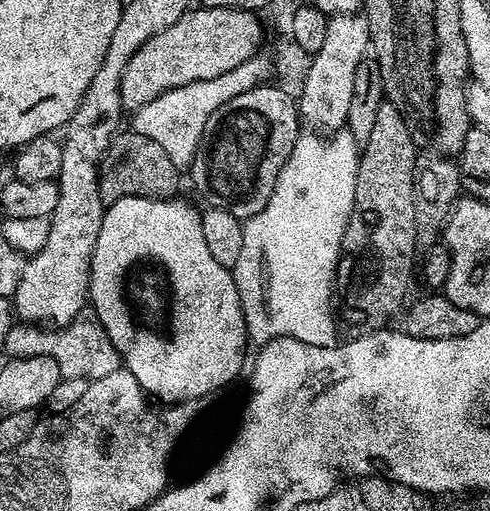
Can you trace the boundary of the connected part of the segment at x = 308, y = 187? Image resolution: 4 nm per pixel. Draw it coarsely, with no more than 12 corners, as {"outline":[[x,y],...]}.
{"outline":[[299,132],[232,272],[258,347],[336,341],[360,147]]}

